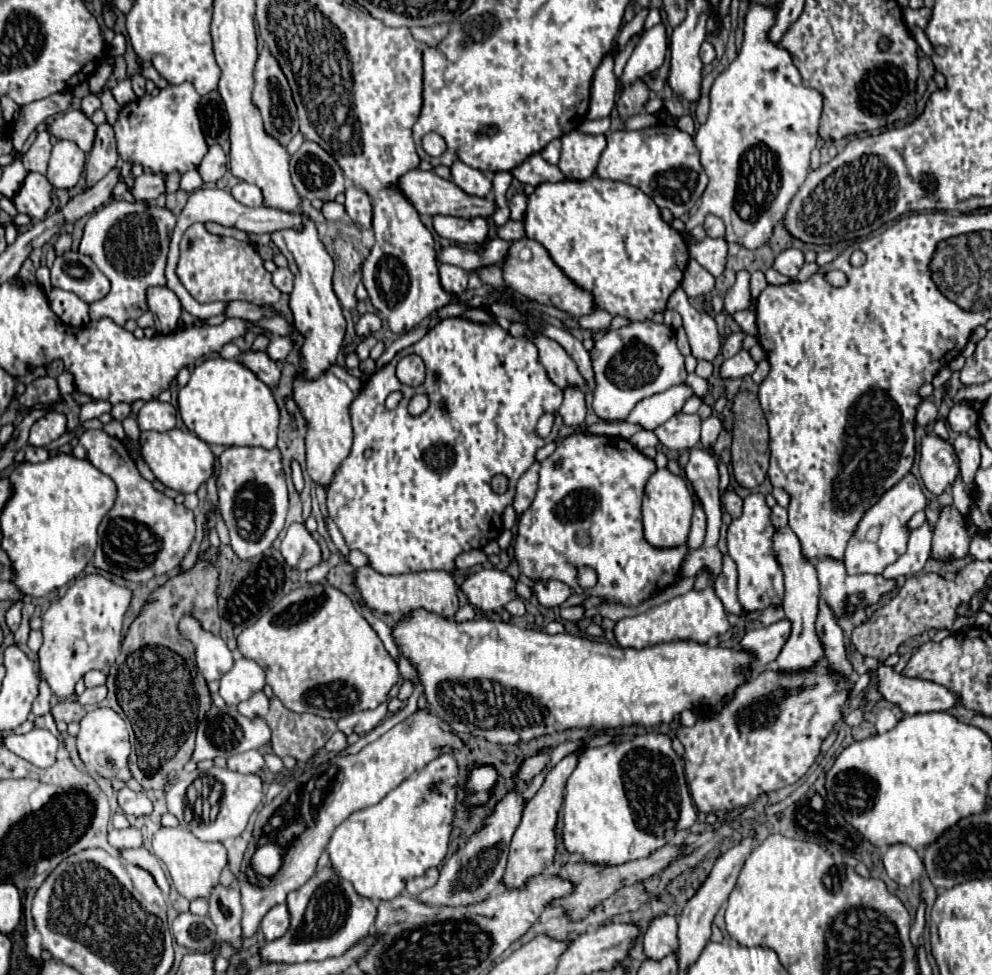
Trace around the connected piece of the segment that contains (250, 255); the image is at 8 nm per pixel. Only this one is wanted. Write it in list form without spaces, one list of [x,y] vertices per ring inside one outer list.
[[[201,223],[191,225],[181,239],[181,257],[177,265],[177,275],[185,289],[199,301],[233,301],[243,299],[261,307],[271,307],[279,301],[281,291],[273,287],[271,273],[265,271],[263,259],[257,249],[247,241],[237,241],[233,237],[219,237],[205,231]]]

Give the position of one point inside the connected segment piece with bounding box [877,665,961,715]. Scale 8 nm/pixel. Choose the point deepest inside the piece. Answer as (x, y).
(913, 696)

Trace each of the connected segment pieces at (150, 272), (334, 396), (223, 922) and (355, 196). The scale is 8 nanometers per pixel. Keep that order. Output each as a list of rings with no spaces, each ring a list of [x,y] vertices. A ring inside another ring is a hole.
[[[111,201],[105,207],[97,209],[85,225],[79,251],[89,255],[99,271],[111,281],[111,291],[101,299],[89,305],[91,319],[109,317],[117,325],[125,325],[127,319],[139,319],[147,311],[147,289],[165,285],[165,261],[169,253],[169,239],[173,233],[177,217],[165,207],[149,207],[147,203],[129,203],[129,201]]]
[[[333,365],[327,369],[317,381],[295,381],[293,397],[299,405],[299,413],[307,423],[307,473],[317,485],[329,487],[333,481],[333,473],[337,473],[341,461],[349,457],[349,449],[353,445],[353,427],[349,421],[349,405],[357,399],[361,391],[361,381],[347,373],[347,369]]]
[[[217,883],[209,893],[209,917],[217,927],[217,939],[241,947],[241,893]]]
[[[349,185],[349,189],[345,191],[345,211],[349,215],[349,219],[357,225],[361,225],[363,229],[371,229],[371,221],[373,221],[373,203],[369,201],[369,195],[363,189],[357,189],[353,185]]]

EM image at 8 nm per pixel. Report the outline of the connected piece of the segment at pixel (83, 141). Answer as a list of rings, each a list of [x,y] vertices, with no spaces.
[[[65,111],[63,115],[55,117],[49,125],[47,131],[49,135],[57,137],[57,139],[67,139],[77,143],[85,153],[91,151],[93,147],[93,139],[95,139],[95,125],[91,123],[91,119],[87,119],[81,111]]]

